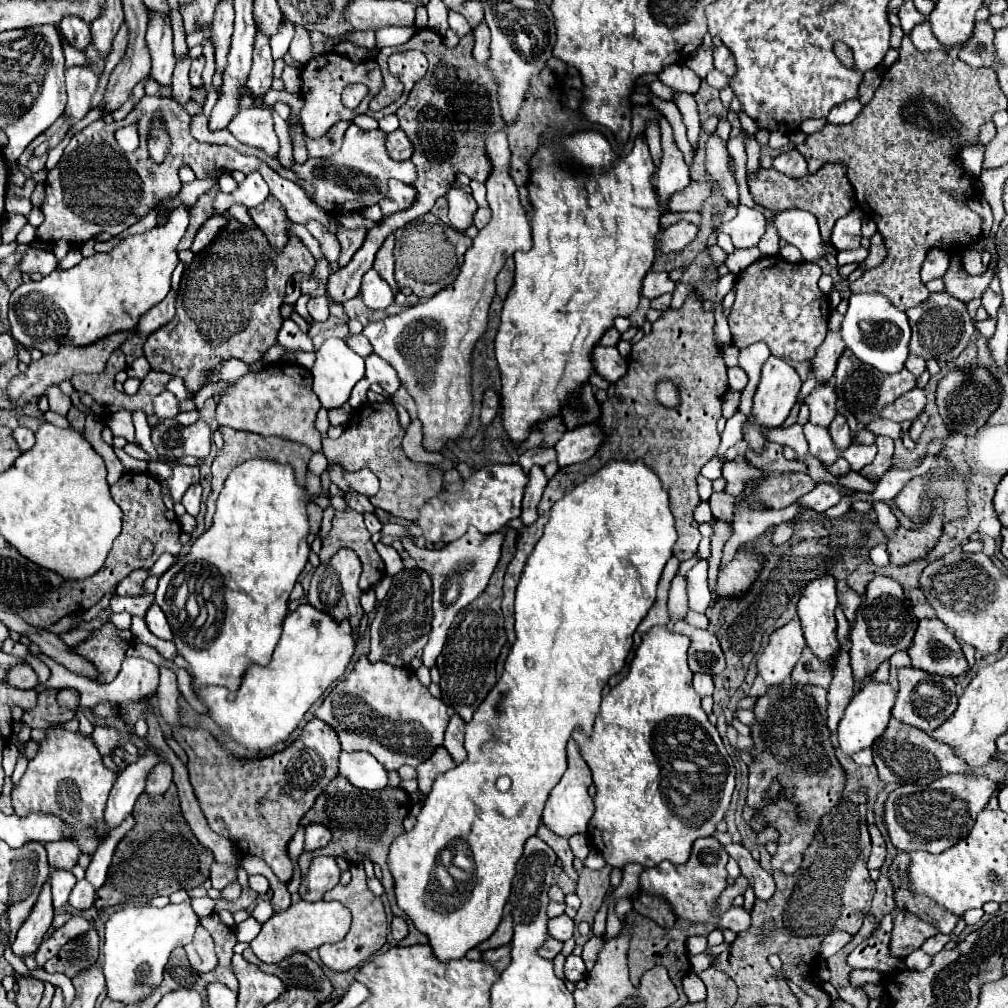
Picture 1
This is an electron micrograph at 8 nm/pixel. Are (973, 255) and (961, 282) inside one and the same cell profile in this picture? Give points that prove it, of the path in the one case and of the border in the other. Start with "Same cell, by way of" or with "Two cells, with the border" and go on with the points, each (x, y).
Two cells, with the border (961, 259), (961, 264), (964, 267), (964, 272), (967, 272), (969, 275), (982, 275), (983, 273), (986, 273), (987, 268)

